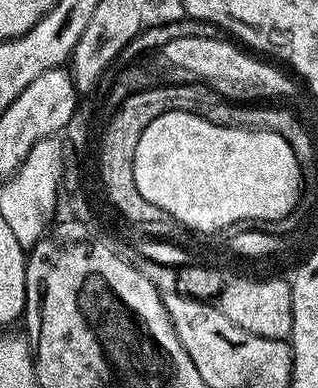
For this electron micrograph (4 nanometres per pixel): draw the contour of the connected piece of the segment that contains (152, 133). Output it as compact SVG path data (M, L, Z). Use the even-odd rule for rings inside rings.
M169 110L165 114L161 114L161 118L153 118L153 122L149 122L149 126L145 126L145 134L141 134L141 142L137 142L135 147L135 156L129 161L131 179L137 186L137 190L141 190L141 198L145 198L150 204L157 206L164 214L166 212L174 212L177 219L193 225L196 233L199 234L203 234L203 232L212 234L221 231L231 223L241 222L245 218L281 219L297 208L299 204L297 202L301 200L301 173L297 158L293 154L289 142L285 142L285 138L281 138L276 132L217 126L213 122L209 122L206 115L199 114L199 116L194 116L195 114L191 110Z

